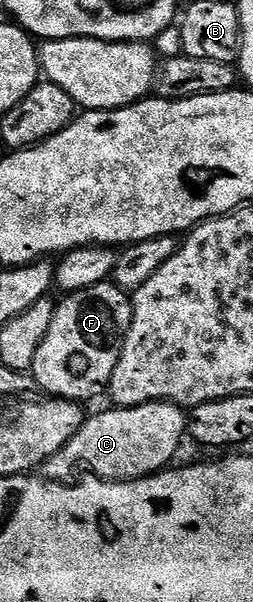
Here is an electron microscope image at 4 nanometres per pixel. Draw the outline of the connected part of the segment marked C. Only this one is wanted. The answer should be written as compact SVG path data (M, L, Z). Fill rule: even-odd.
M147 402L141 406L122 406L104 410L101 414L85 417L82 428L70 436L70 440L61 450L54 452L50 460L42 467L43 477L49 482L67 483L79 466L85 466L89 475L110 482L134 482L138 478L148 478L151 474L159 474L161 470L173 465L172 457L180 450L180 445L186 442L188 432L188 414L185 407L175 406L173 402Z

